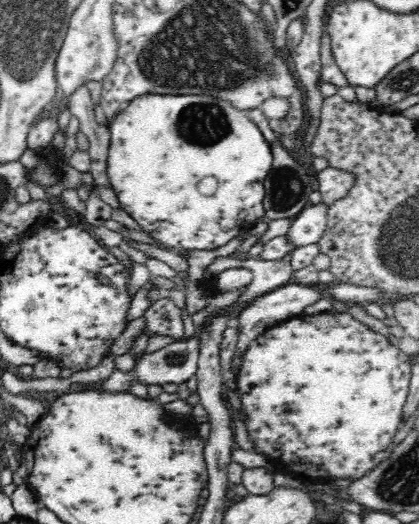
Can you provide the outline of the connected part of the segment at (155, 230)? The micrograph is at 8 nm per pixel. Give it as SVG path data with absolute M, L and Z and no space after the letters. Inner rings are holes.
M146 94L130 100L128 107L107 126L111 133L108 175L118 201L143 231L164 243L168 250L222 247L264 217L265 179L272 167L273 155L270 144L246 111L205 95ZM188 139L212 139L212 143L196 143ZM206 177L216 179L212 195L206 195L204 187L200 189L200 183L206 181Z

